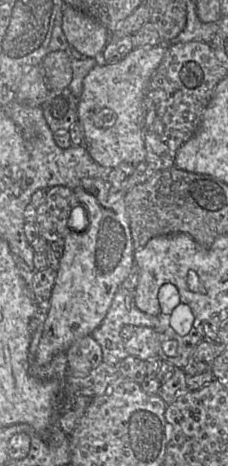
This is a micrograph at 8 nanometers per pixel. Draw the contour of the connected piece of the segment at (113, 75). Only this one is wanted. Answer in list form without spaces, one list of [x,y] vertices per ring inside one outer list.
[[[164,44],[134,48],[118,63],[98,64],[84,78],[78,103],[78,122],[84,129],[84,146],[92,159],[102,167],[114,169],[122,163],[135,167],[145,161],[144,125],[146,110],[144,99],[151,77],[161,64],[167,47]]]

